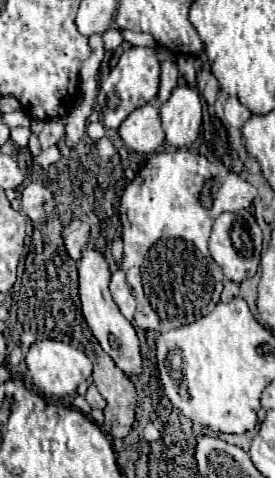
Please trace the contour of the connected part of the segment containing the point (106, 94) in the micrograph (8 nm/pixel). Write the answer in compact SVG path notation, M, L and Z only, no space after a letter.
M130 47L122 53L118 65L108 73L106 81L100 83L96 103L102 109L104 115L104 127L106 129L118 129L118 125L138 107L152 101L158 93L160 85L160 61L156 59L154 49L148 47Z

